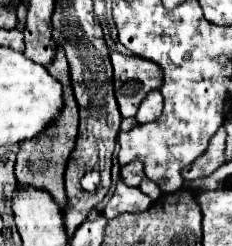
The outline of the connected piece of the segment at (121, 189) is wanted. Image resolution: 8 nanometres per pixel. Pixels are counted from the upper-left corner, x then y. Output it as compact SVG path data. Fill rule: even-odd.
M120 177L110 202L104 206L102 214L112 220L124 212L137 213L147 210L154 202L139 188L128 187Z

